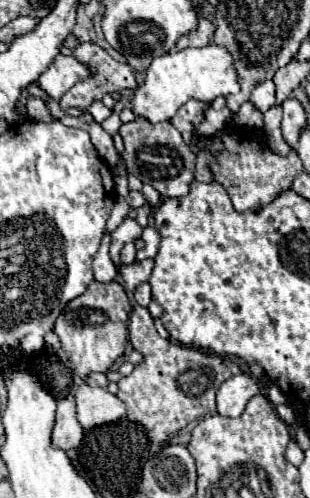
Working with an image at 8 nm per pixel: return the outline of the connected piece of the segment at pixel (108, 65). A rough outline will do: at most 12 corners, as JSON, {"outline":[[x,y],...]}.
{"outline":[[80,44],[74,58],[90,68],[58,102],[88,108],[92,98],[136,88],[134,68],[98,44]]}

